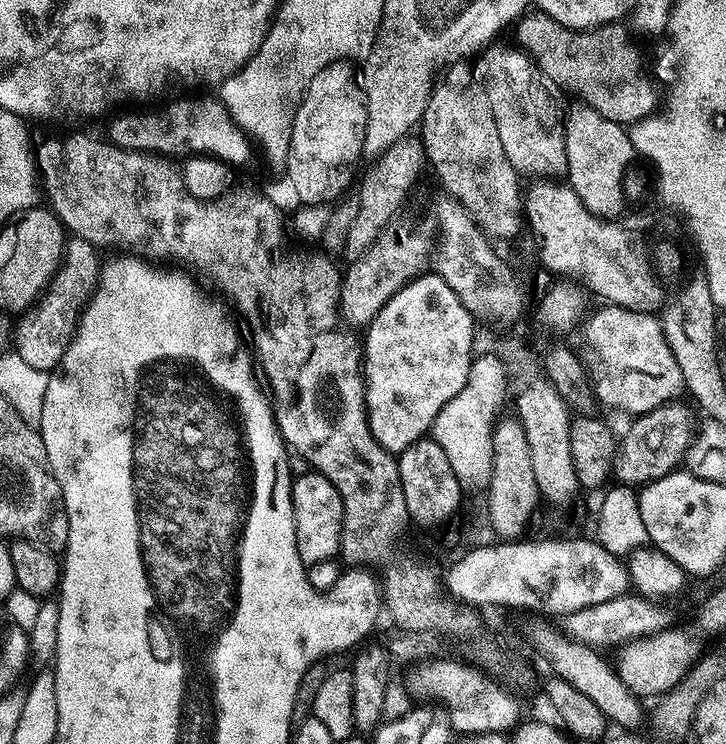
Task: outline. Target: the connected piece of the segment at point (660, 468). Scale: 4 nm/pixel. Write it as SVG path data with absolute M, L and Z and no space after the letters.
M681 402L663 404L631 421L628 433L622 436L618 444L614 476L621 485L643 486L653 480L670 475L685 463L688 448L698 433L697 413Z

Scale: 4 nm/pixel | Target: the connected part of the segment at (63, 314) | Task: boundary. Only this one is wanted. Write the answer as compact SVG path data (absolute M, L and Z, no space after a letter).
M72 236L67 241L64 258L55 279L39 303L25 313L14 328L14 351L27 365L47 373L59 369L62 358L76 337L80 319L98 291L102 273L100 256L97 248L82 238Z

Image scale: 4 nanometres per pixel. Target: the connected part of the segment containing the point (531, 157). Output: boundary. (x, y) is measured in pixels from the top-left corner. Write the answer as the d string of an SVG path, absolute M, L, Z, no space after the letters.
M494 42L482 54L484 70L480 72L484 93L498 124L506 158L518 172L548 176L551 170L563 171L565 162L564 117L568 106L566 94L526 50Z

